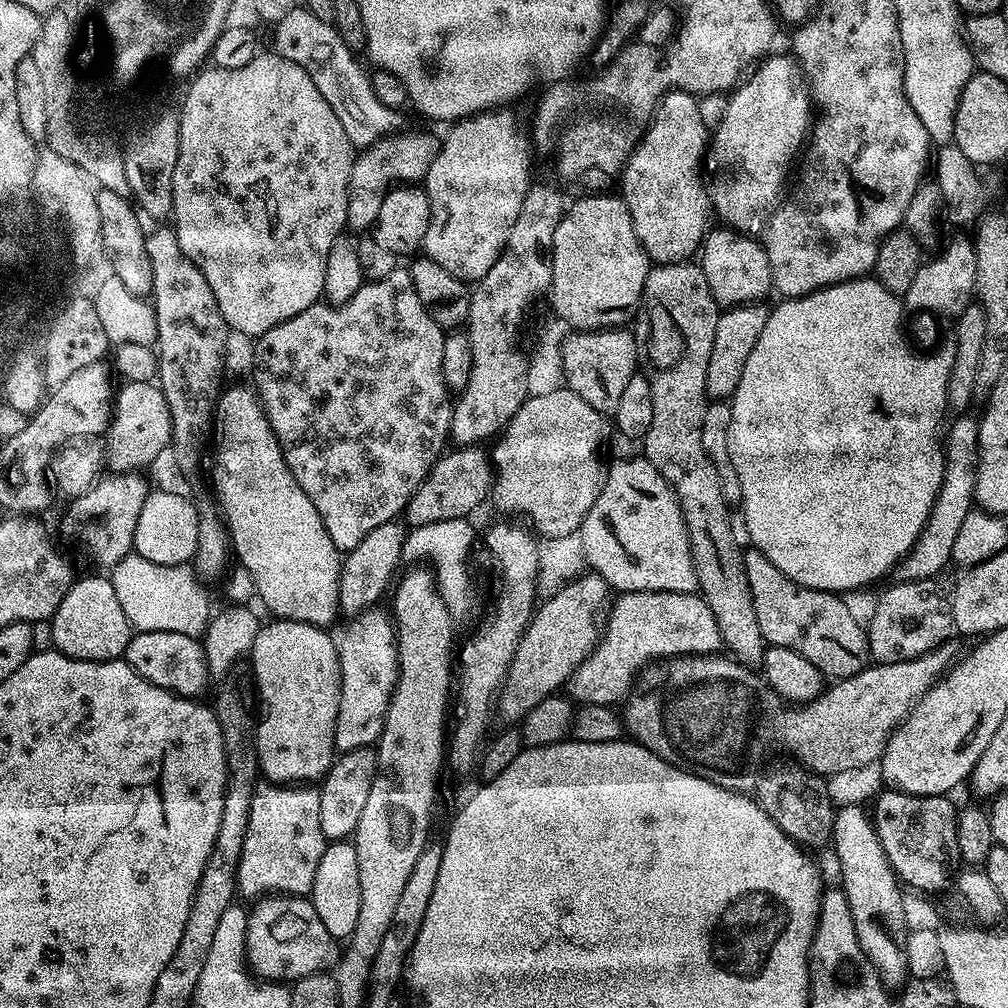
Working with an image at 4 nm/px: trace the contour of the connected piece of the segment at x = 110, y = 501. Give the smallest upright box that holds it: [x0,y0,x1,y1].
[60,474,150,570]

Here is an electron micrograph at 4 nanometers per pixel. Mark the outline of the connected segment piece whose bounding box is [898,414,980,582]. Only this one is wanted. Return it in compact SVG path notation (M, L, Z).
M960 414L956 421L949 423L946 428L946 435L943 437L944 446L944 473L942 474L942 486L938 490L938 498L936 505L932 507L932 513L928 515L928 522L920 537L916 540L916 544L912 547L911 552L900 561L898 565L899 579L919 580L921 582L931 581L931 576L936 576L944 567L949 567L952 551L954 550L954 542L958 539L958 530L962 527L962 521L965 520L966 514L970 514L974 510L974 501L976 499L976 471L978 470L978 462L980 461L980 421L974 415L964 416L968 414Z

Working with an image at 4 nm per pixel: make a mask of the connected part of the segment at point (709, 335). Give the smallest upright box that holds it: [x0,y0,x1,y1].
[638,262,764,666]

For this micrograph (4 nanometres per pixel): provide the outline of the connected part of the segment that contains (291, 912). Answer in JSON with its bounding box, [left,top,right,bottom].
[248,895,342,982]

